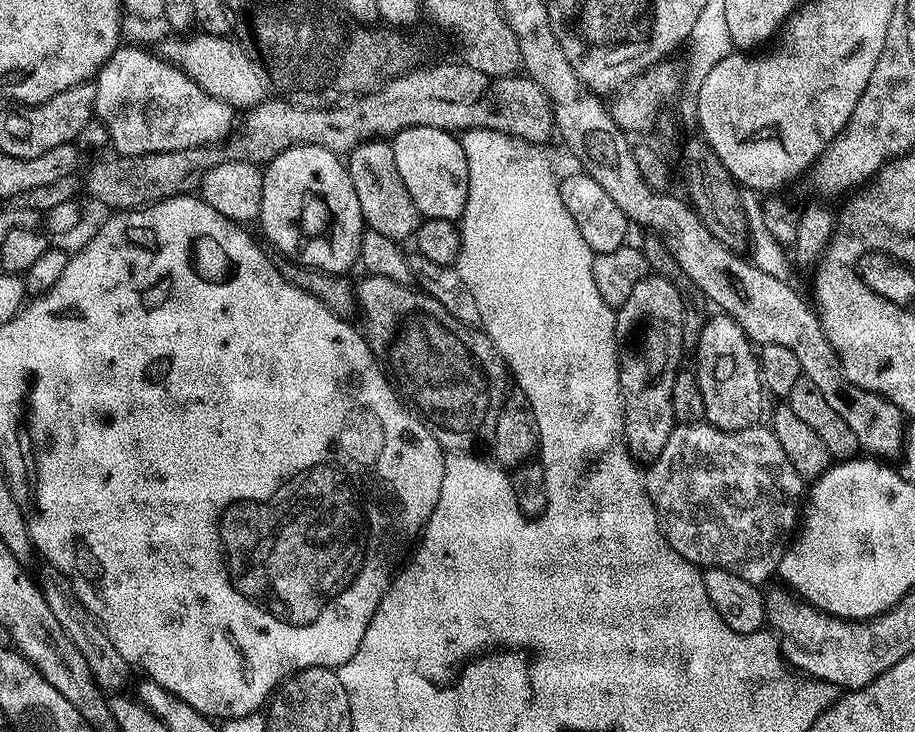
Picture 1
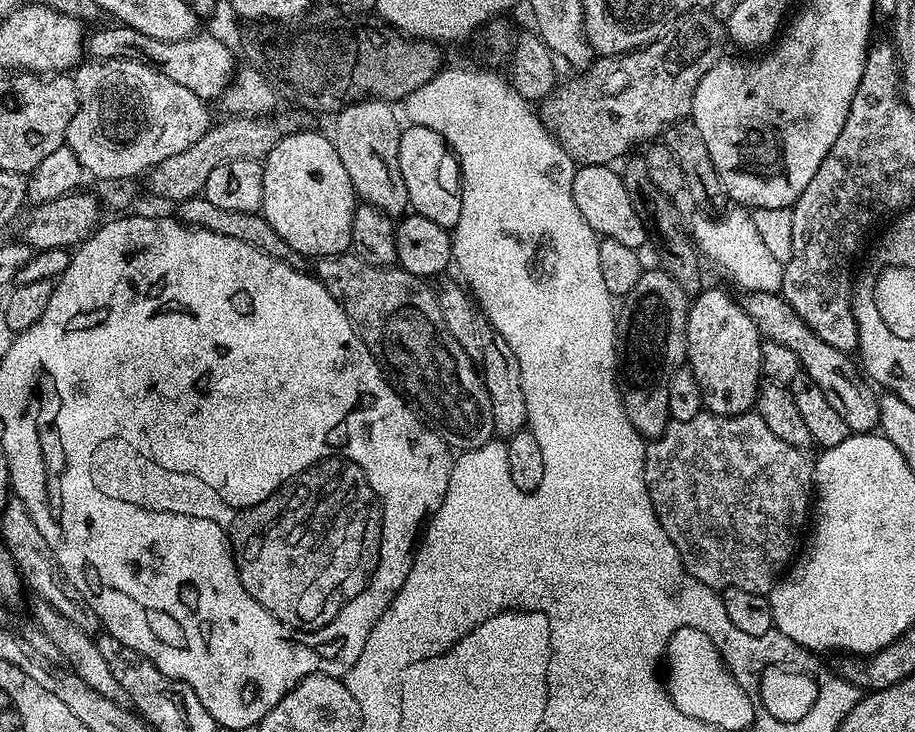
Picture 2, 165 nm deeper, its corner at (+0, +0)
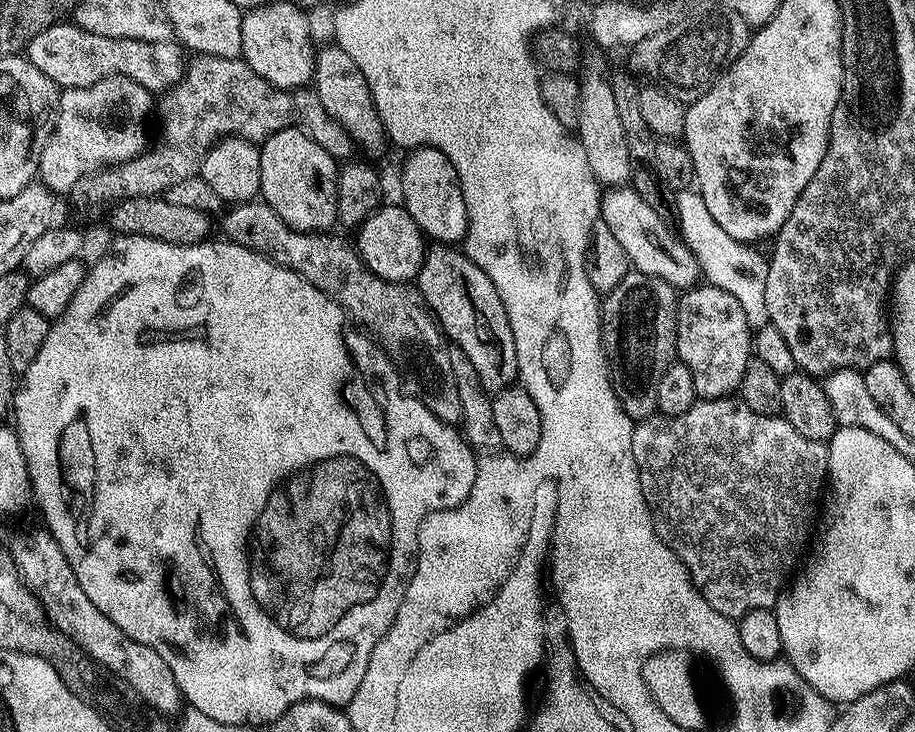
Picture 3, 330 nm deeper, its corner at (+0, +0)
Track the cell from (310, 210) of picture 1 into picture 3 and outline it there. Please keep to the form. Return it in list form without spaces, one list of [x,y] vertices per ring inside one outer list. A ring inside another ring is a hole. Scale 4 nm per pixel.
[[[287,128],[263,141],[260,148],[262,182],[260,196],[294,232],[323,233],[336,219],[337,161],[322,146],[298,128]]]

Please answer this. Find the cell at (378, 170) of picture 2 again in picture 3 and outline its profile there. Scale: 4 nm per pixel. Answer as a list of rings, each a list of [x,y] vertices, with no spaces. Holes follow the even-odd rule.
[[[339,46],[324,48],[315,53],[316,67],[314,69],[314,91],[322,102],[326,114],[334,118],[346,130],[353,145],[365,148],[368,152],[380,152],[386,145],[382,118],[374,106],[374,98],[370,94],[370,86],[358,70],[354,58],[346,54]]]

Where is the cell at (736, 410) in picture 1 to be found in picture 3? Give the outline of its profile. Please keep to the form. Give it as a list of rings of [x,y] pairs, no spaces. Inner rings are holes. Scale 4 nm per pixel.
[[[704,282],[687,289],[679,297],[676,305],[676,355],[679,363],[684,364],[694,377],[694,390],[699,399],[717,400],[723,396],[731,397],[739,389],[742,374],[746,374],[748,361],[754,356],[753,335],[753,329],[749,328],[746,322],[746,314],[742,314],[742,306],[738,306],[738,298],[726,294],[726,290]]]

